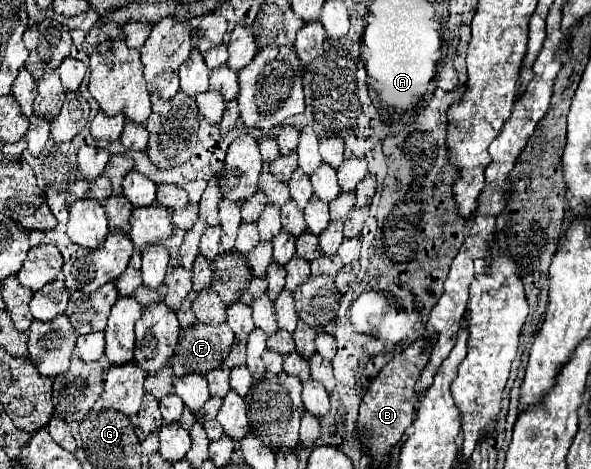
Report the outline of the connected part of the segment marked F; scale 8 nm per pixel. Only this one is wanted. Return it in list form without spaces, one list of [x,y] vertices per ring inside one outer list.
[[[195,324],[183,330],[175,354],[171,358],[175,378],[187,374],[205,376],[207,372],[217,370],[229,356],[231,346],[233,346],[233,330],[227,324],[221,324],[217,328]]]

